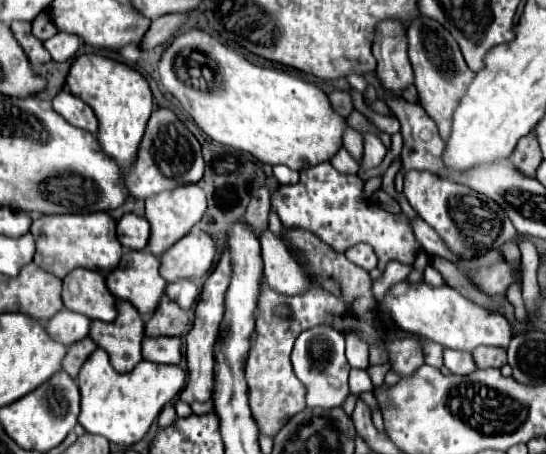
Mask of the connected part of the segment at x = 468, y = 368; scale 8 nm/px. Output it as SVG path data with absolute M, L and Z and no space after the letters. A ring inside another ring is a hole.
M443 350L443 360L445 366L453 372L453 374L471 374L477 366L471 358L469 352L461 352L461 350Z

